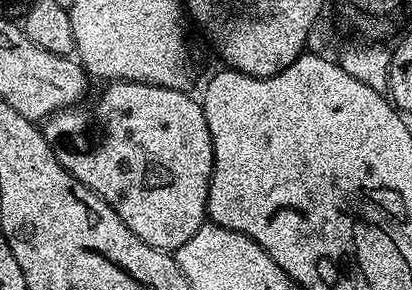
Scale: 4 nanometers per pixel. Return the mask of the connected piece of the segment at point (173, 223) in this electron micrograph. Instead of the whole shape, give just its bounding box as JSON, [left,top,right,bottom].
[43,81,213,253]

